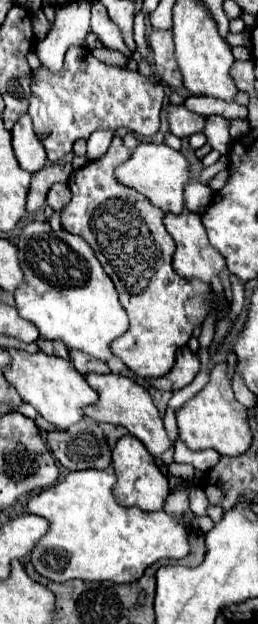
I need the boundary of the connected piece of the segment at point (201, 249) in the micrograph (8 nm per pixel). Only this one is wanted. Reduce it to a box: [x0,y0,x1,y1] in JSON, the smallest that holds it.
[163,210,225,284]

